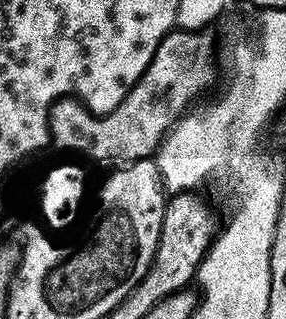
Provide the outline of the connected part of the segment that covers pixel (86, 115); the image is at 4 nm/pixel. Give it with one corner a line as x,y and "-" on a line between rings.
148,67
142,73
142,77
126,93
126,97
108,115
97,118
83,103
73,101
65,97
52,104
51,111
48,112
48,130
53,144
57,143
66,150
84,151
89,147
96,151
100,159
124,159
120,161
135,161
137,159
149,158
163,143
165,135
169,131
160,127
147,129
146,103
152,100
152,95
160,89
160,85
154,85
154,67

